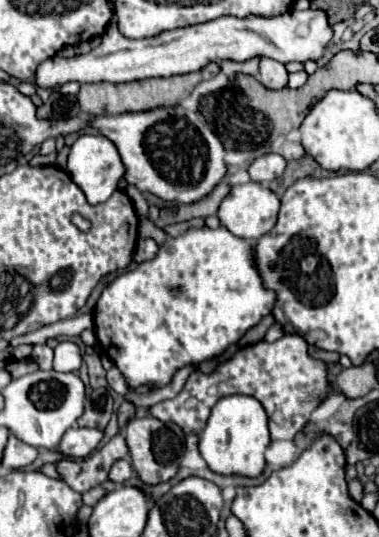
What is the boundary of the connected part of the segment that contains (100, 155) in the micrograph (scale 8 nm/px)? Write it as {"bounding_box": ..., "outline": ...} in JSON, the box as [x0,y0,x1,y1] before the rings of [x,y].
{"bounding_box":[67,135,125,205],"outline":[[[81,135],[71,145],[67,159],[67,173],[83,189],[87,201],[91,205],[97,205],[107,201],[113,195],[113,191],[117,191],[117,183],[125,175],[125,167],[121,163],[117,147],[109,139],[105,139],[103,135]]]}

